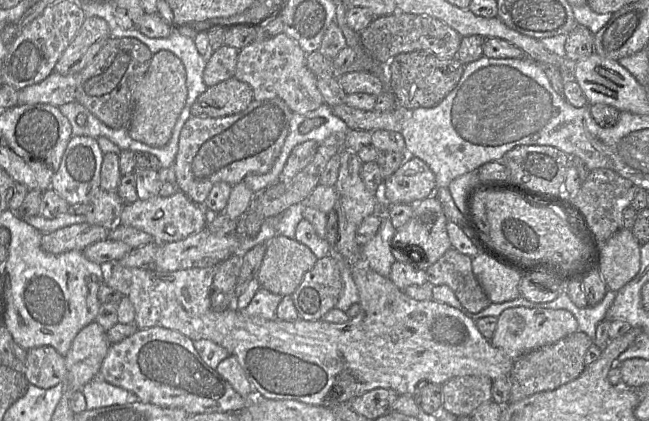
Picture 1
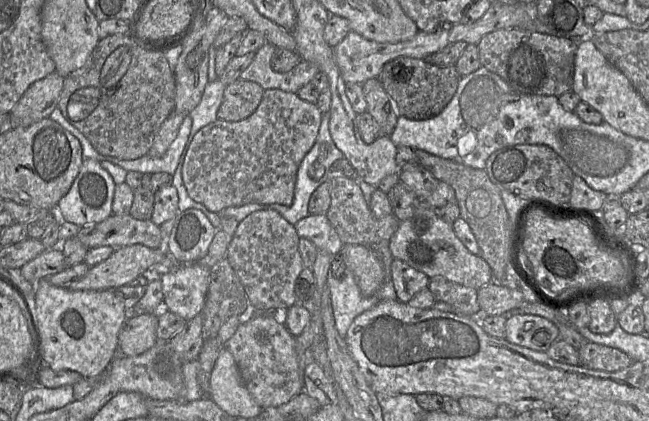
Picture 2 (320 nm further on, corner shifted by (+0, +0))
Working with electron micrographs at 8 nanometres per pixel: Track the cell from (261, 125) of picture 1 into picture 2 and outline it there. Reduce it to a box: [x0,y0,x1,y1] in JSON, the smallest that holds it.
[182,89,322,213]

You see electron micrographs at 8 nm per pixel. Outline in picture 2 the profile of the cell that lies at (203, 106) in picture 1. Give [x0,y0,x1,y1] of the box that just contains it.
[217,78,264,122]

